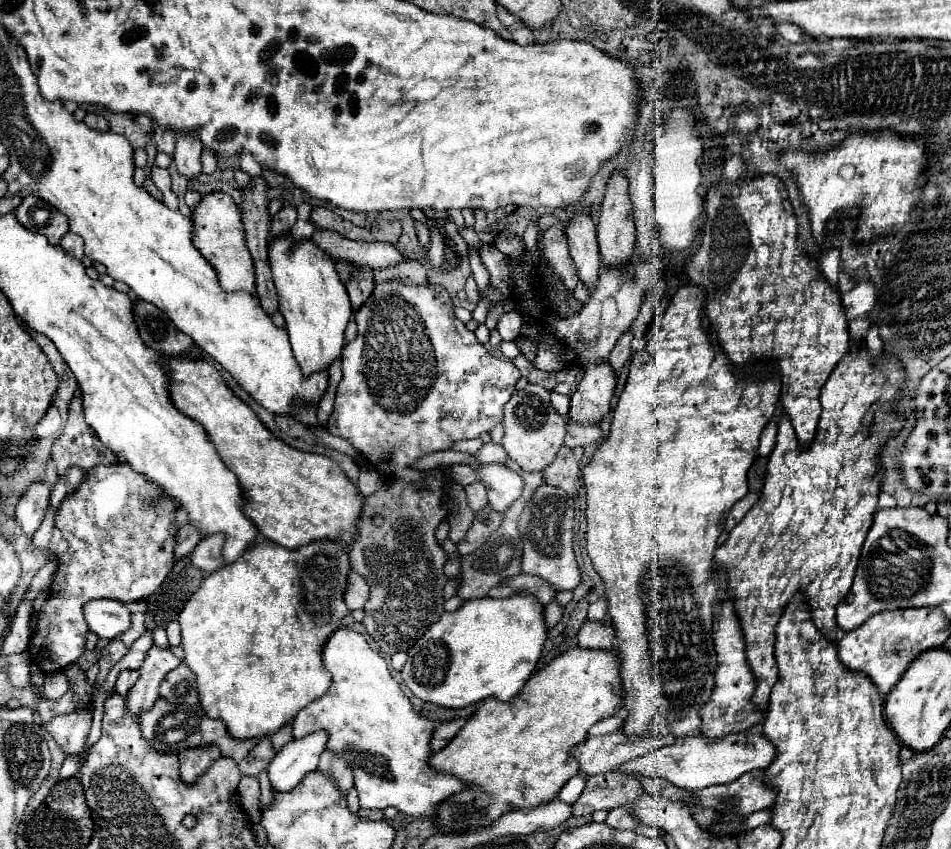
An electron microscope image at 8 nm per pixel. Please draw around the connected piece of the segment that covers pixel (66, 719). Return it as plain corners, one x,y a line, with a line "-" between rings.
89,703
71,715
57,715
47,723
47,731
67,755
81,753
85,749
85,737
91,729
93,709
93,703

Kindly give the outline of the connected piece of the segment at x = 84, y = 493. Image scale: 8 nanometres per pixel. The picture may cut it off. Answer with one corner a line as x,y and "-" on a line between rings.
129,463
95,465
83,479
83,483
63,499
55,515
55,525
69,541
67,551
59,557
59,567
51,583
51,595
37,611
35,635
29,641
31,661
43,673
57,673
67,665
73,665
85,653
85,639
89,627
83,617
83,605
91,599
117,599
123,603
135,603
153,595
167,573
175,565
175,515
179,503
163,493
157,483
131,469

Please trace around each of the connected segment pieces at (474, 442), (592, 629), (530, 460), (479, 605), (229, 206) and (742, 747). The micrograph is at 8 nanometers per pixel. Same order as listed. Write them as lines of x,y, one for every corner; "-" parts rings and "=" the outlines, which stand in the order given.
479,438
465,441
457,441
457,443
453,443
453,451
459,451
474,455
482,447
482,445
483,442
=
585,621
579,629
579,647
585,649
613,649
615,631
611,621
=
531,383
525,389
513,393
509,403
505,405
503,427
505,427
503,447
507,455
523,471
541,471
543,467
547,467
555,459
567,435
567,419
553,409
549,401
549,391
541,385
531,385
=
529,591
515,593
507,599
483,597
465,601
457,611
443,613
441,619
433,623
429,631
407,651
409,659
401,669
405,685
415,697
451,709
461,709
487,697
497,697
499,701
511,699
523,689
523,685
535,671
537,659
547,639
547,625
543,613
543,605
=
213,191
209,195
203,195
201,201
191,207
191,219
193,219
193,245
201,251
201,255
213,263
219,283
225,291
247,291
255,295
255,269
253,259
247,251
245,239
243,239
243,225
237,203
231,199
231,195
=
745,731
745,733
725,735
721,739
695,735
695,737
677,739
671,745
659,747
647,755
631,759
629,763
619,765
617,771
623,775
645,775
645,777
665,779
675,787
687,791
699,791
711,785
727,785
753,769
767,769
775,757
777,757
777,749
763,733

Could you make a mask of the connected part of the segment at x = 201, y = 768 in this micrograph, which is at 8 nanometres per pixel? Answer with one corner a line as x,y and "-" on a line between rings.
203,745
203,747
179,751
181,779
185,783
195,783
197,777
203,775
219,757
221,757
221,753
219,753
219,747
215,747
215,745

